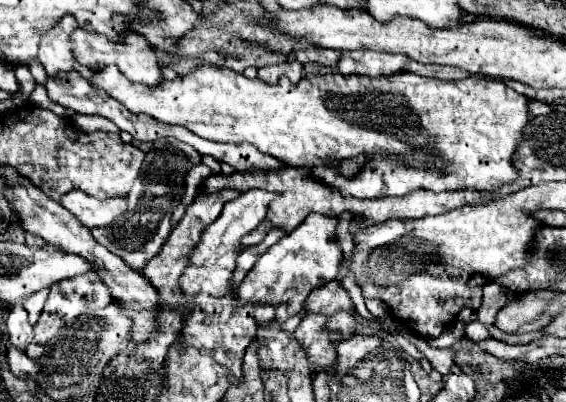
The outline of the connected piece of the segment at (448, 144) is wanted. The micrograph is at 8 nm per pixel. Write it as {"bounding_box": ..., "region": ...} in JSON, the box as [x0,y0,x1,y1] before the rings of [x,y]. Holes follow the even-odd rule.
{"bounding_box":[92,66,530,198],"region":[[[108,66],[104,70],[100,70],[92,80],[92,86],[102,88],[108,96],[116,98],[118,102],[122,102],[130,112],[134,114],[148,114],[160,122],[166,124],[180,124],[188,130],[192,130],[194,134],[214,140],[214,142],[228,142],[228,144],[254,144],[260,152],[270,154],[274,158],[278,158],[280,162],[288,164],[288,166],[300,166],[300,168],[308,168],[312,170],[312,176],[316,180],[322,180],[326,184],[330,184],[332,188],[336,188],[342,196],[354,196],[354,198],[386,198],[386,196],[406,196],[414,190],[430,190],[430,192],[446,192],[446,190],[498,190],[502,184],[514,182],[518,178],[518,170],[514,168],[514,152],[518,150],[518,146],[524,140],[524,128],[530,122],[530,110],[528,110],[528,96],[524,94],[516,94],[512,88],[508,88],[506,84],[502,84],[500,80],[488,80],[482,76],[472,76],[472,78],[464,78],[464,80],[438,80],[438,78],[424,78],[418,74],[410,74],[410,72],[400,72],[396,76],[390,78],[366,78],[366,76],[342,76],[342,74],[328,74],[328,76],[310,76],[310,78],[302,78],[298,84],[292,84],[286,76],[282,76],[276,84],[268,84],[260,78],[246,78],[244,74],[238,74],[234,70],[228,68],[218,68],[218,66],[202,66],[196,72],[188,74],[188,76],[180,76],[176,80],[164,80],[160,86],[146,86],[146,84],[134,84],[130,82],[116,66]],[[364,154],[368,156],[368,164],[362,166],[362,170],[352,176],[346,178],[340,172],[340,162],[348,160],[352,156]],[[404,160],[416,160],[422,162],[424,168],[414,168],[408,166]]]}

